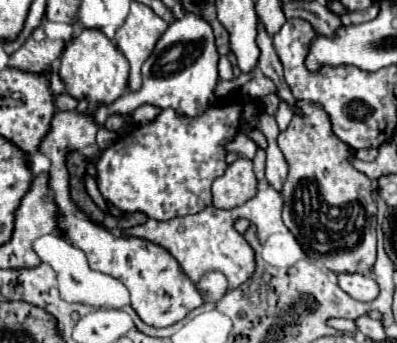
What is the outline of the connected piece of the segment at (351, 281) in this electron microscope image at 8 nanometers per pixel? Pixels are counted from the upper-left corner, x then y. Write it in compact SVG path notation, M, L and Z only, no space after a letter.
M339 274L337 284L343 292L359 302L373 302L379 296L379 286L371 276L363 274Z

